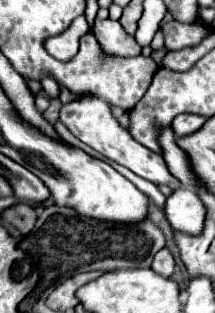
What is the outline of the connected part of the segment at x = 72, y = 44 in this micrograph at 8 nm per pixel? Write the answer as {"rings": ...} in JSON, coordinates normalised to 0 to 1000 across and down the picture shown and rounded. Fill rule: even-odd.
{"rings":[[[358,54],[321,93],[302,93],[293,105],[274,105],[265,118],[228,118],[200,144],[219,157],[219,169],[274,195],[321,195],[358,157],[367,157],[367,125],[414,99],[414,80],[395,67],[395,54]]]}

